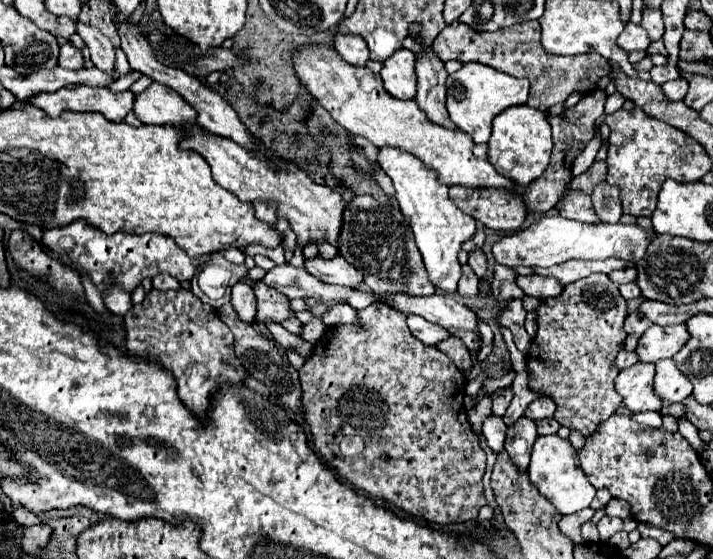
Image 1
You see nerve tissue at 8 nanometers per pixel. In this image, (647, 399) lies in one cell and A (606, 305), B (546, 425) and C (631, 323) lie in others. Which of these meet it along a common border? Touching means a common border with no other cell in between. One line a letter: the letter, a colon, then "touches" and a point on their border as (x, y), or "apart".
A: touches (616, 389)
B: apart
C: apart

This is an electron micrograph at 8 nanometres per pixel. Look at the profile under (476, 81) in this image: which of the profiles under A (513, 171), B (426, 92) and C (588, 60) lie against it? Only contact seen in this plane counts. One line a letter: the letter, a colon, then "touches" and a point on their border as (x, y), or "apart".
A: touches (500, 114)
B: touches (445, 103)
C: touches (504, 73)

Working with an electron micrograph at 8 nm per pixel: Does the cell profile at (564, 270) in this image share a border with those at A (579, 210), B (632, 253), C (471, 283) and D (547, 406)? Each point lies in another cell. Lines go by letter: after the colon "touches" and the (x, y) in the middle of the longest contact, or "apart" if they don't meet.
A: apart
B: touches (581, 259)
C: apart
D: apart

